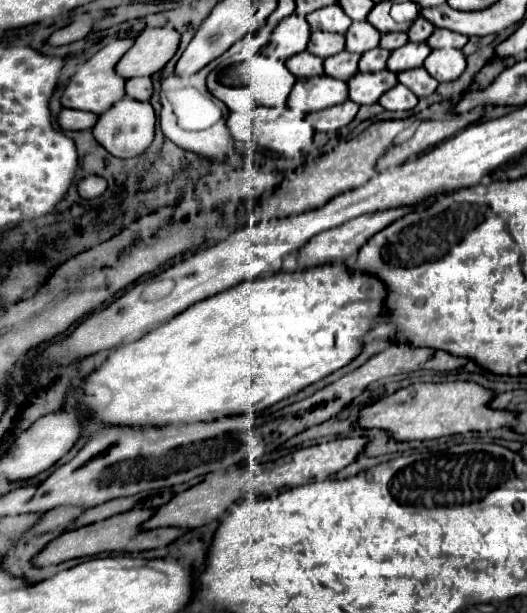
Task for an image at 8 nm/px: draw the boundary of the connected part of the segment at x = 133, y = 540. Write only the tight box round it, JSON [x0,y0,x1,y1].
[36,508,186,566]

